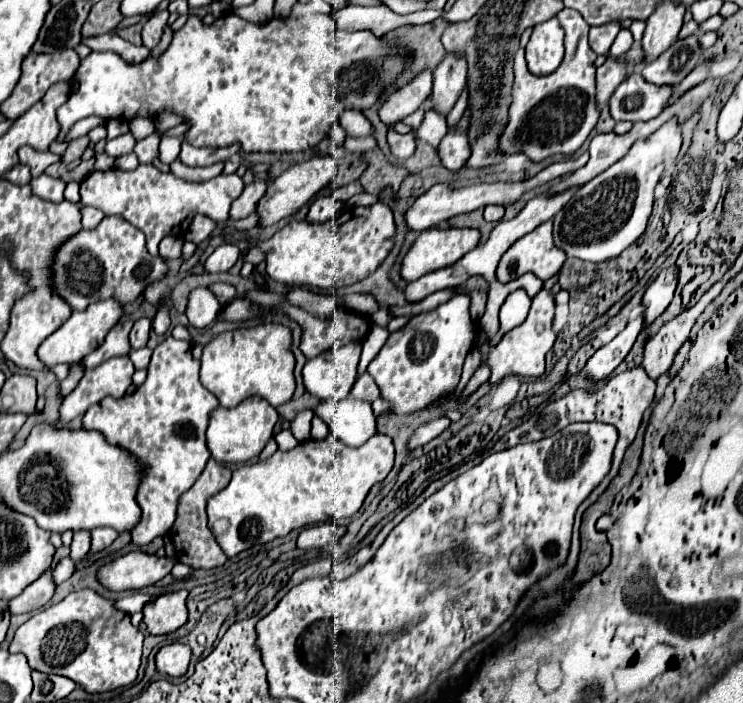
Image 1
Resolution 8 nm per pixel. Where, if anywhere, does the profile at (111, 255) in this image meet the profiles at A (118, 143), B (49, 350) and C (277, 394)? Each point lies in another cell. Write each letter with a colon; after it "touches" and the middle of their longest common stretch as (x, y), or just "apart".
A: apart
B: touches (100, 300)
C: apart

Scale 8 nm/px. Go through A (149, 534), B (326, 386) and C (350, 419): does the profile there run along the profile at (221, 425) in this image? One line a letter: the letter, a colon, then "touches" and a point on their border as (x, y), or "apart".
A: touches (205, 432)
B: apart
C: apart

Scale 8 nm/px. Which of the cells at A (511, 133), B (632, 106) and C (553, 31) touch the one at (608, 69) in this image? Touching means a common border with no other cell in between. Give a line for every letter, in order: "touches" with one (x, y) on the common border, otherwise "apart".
A: touches (596, 87)
B: touches (617, 87)
C: apart

